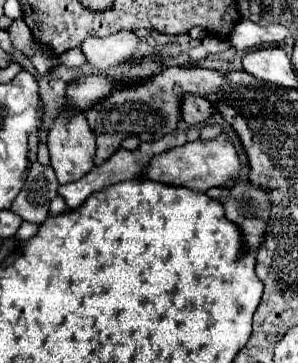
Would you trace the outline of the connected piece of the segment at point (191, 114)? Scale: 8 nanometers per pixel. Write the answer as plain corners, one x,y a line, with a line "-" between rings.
193,93
183,95
183,99
181,99
181,119
185,123
197,125
197,123
207,121
209,115
211,115
211,103
207,99
193,95

